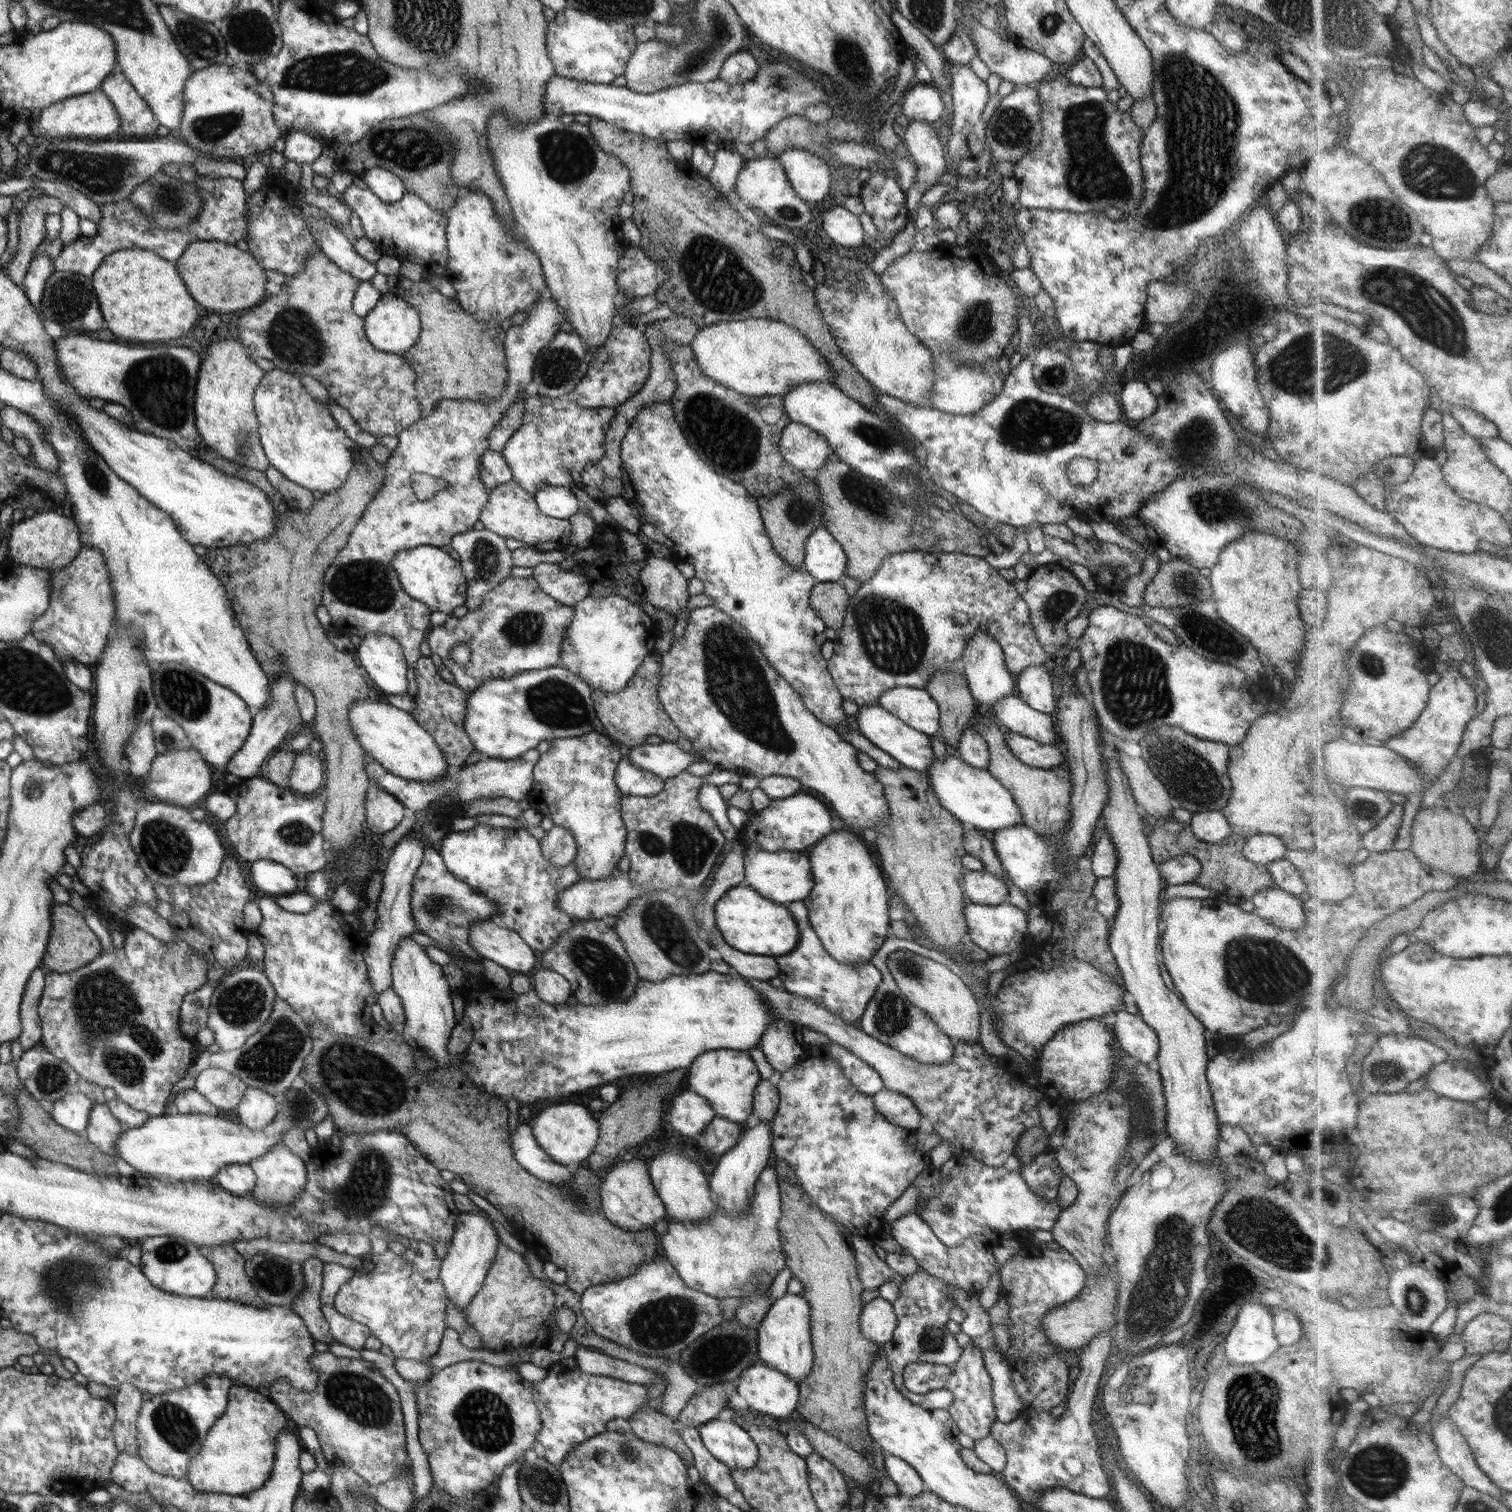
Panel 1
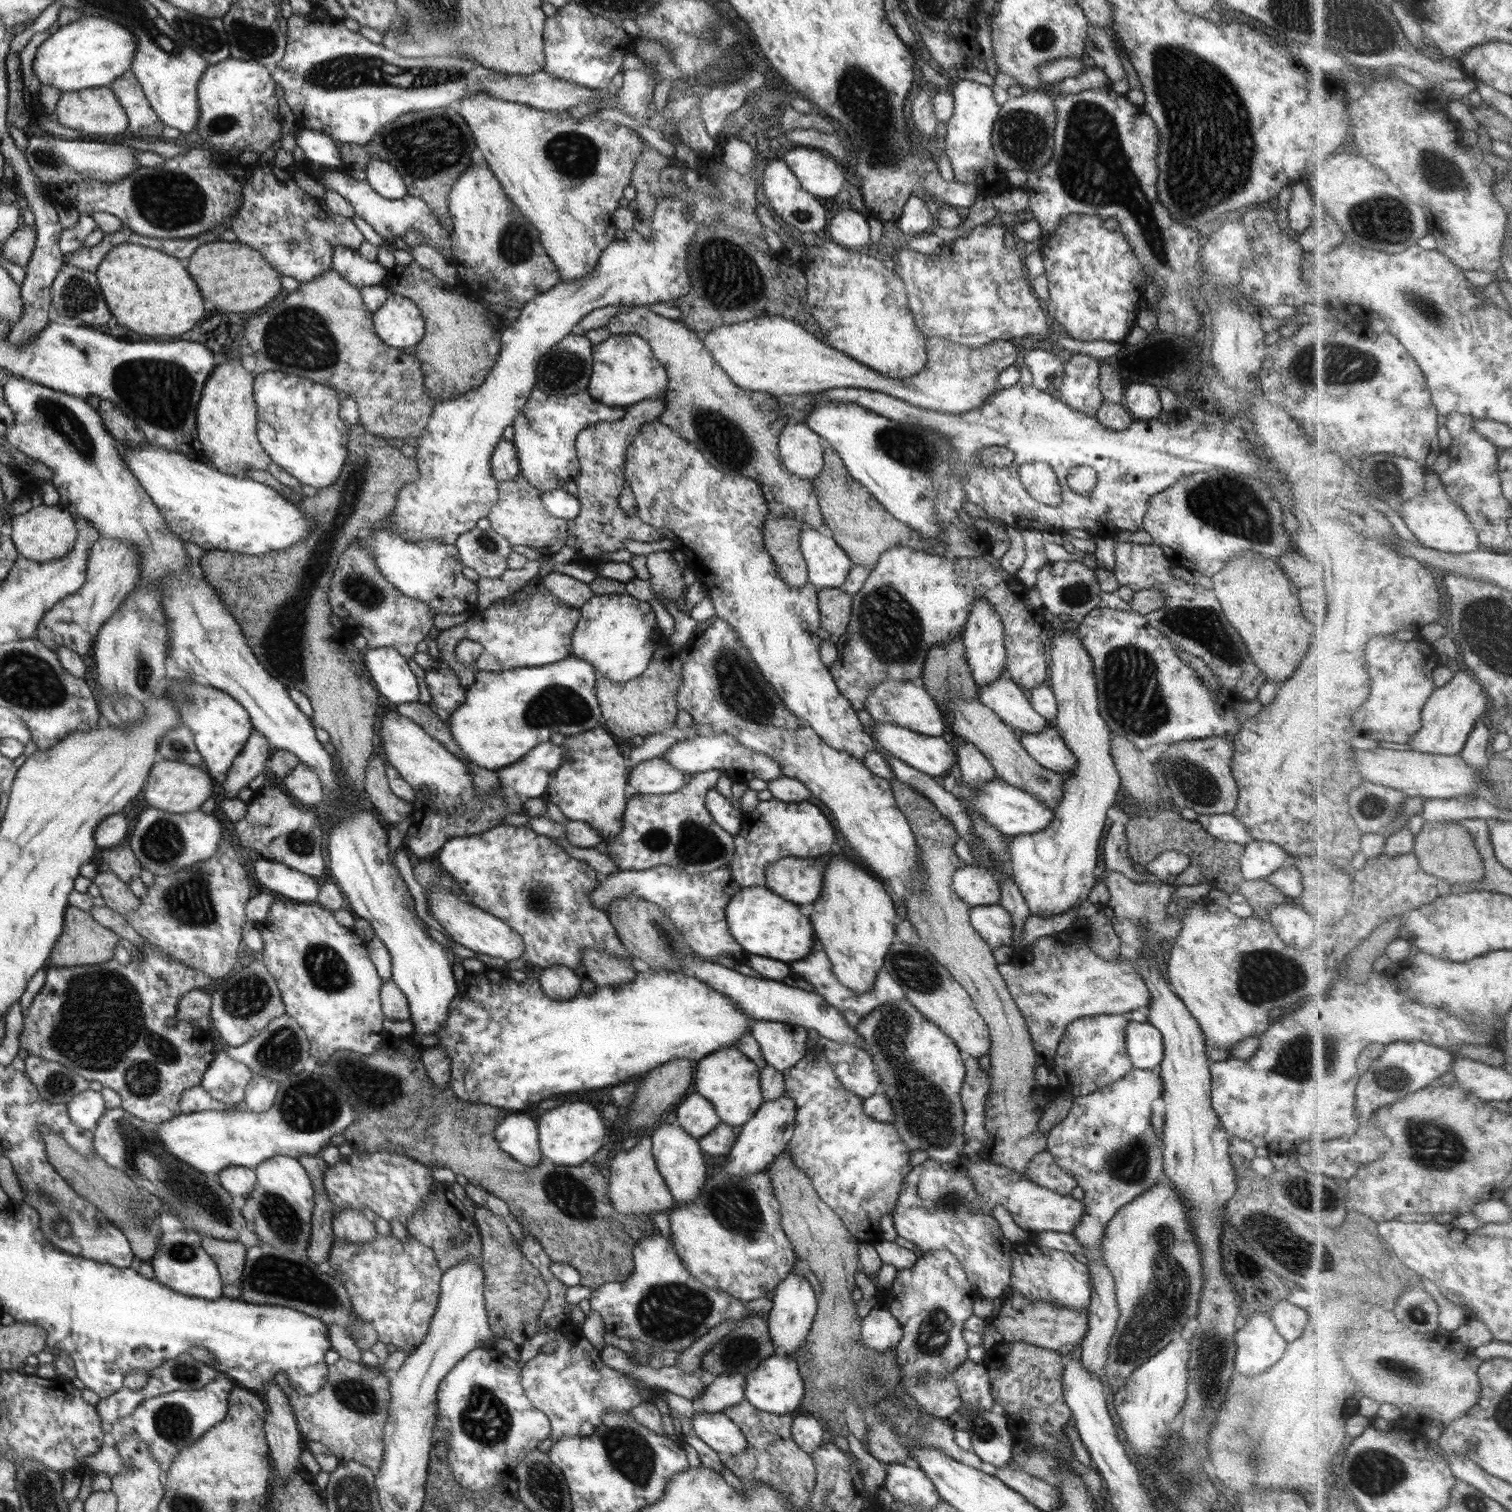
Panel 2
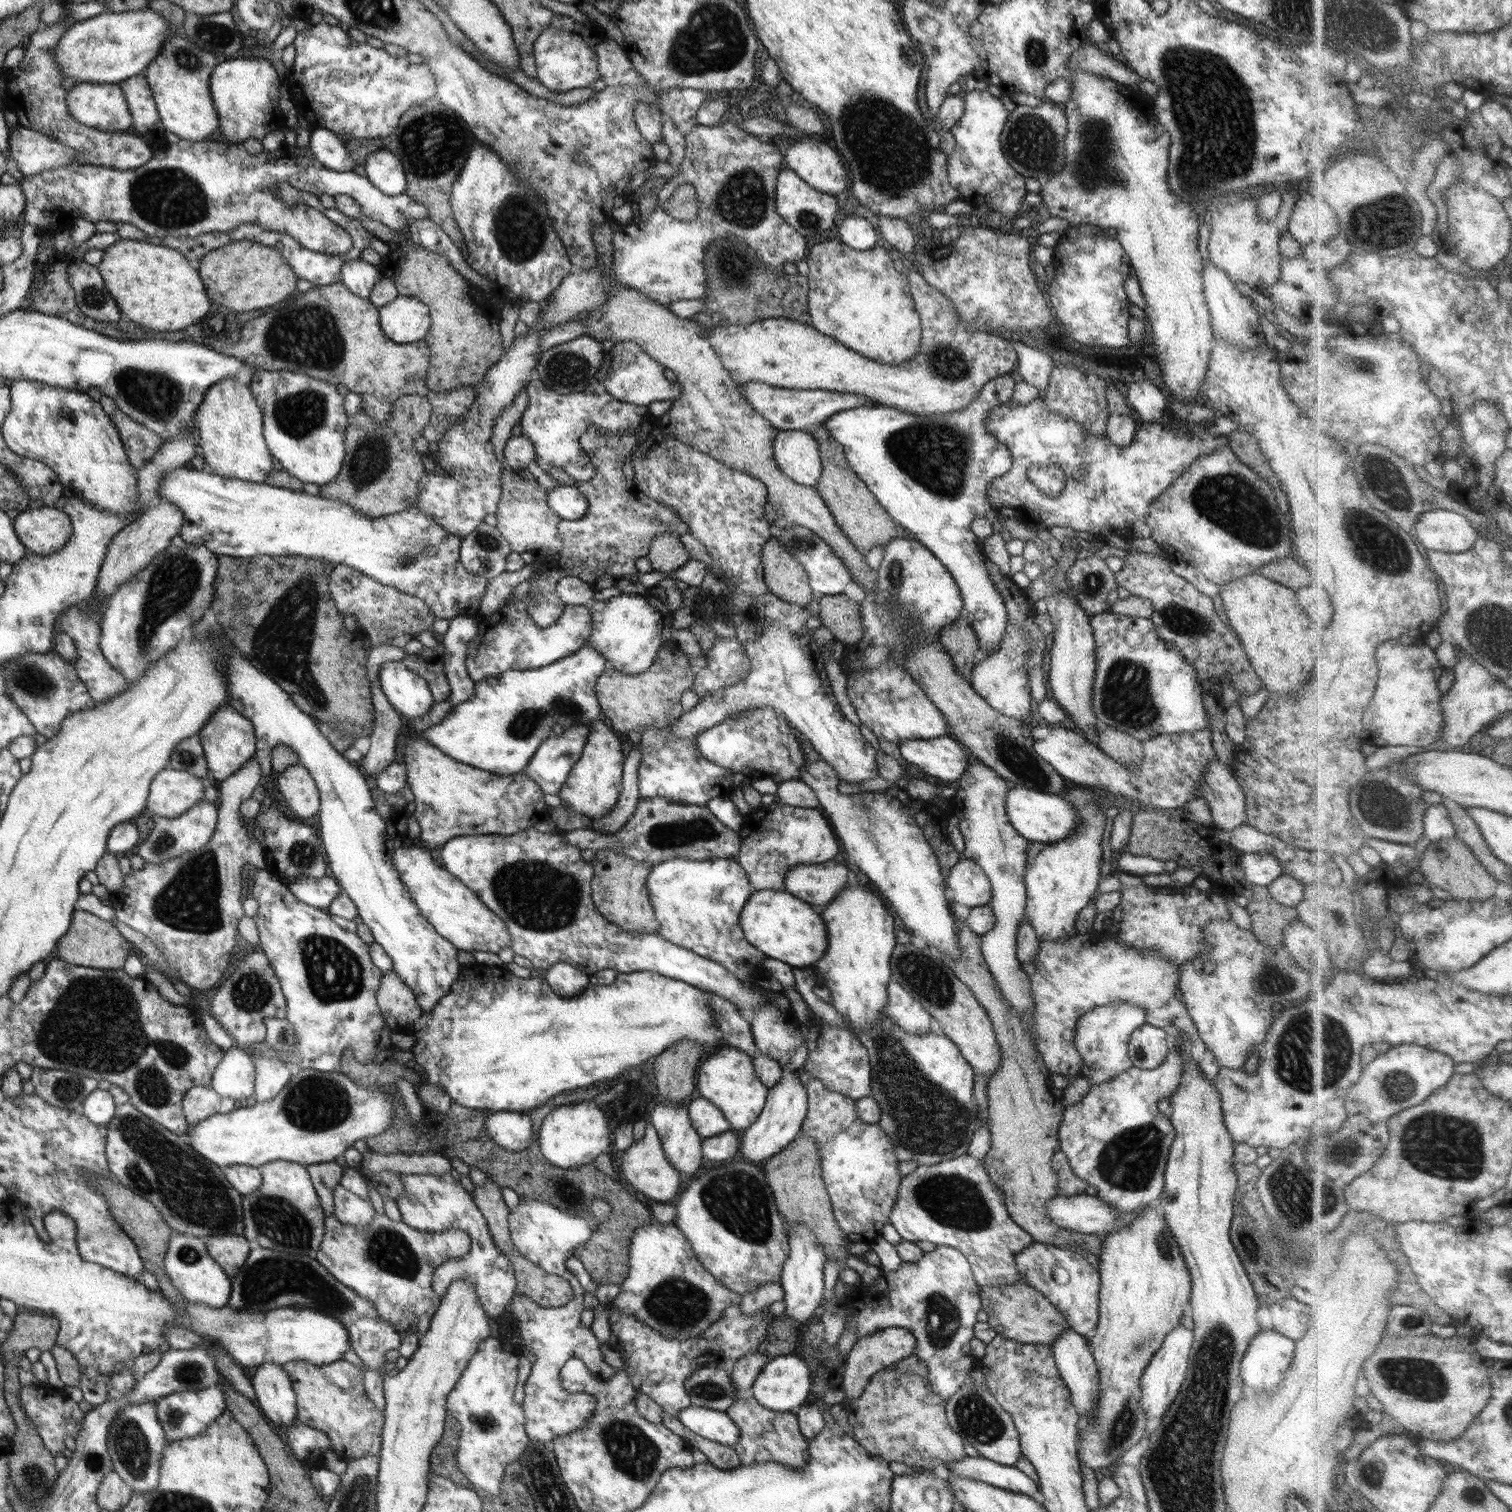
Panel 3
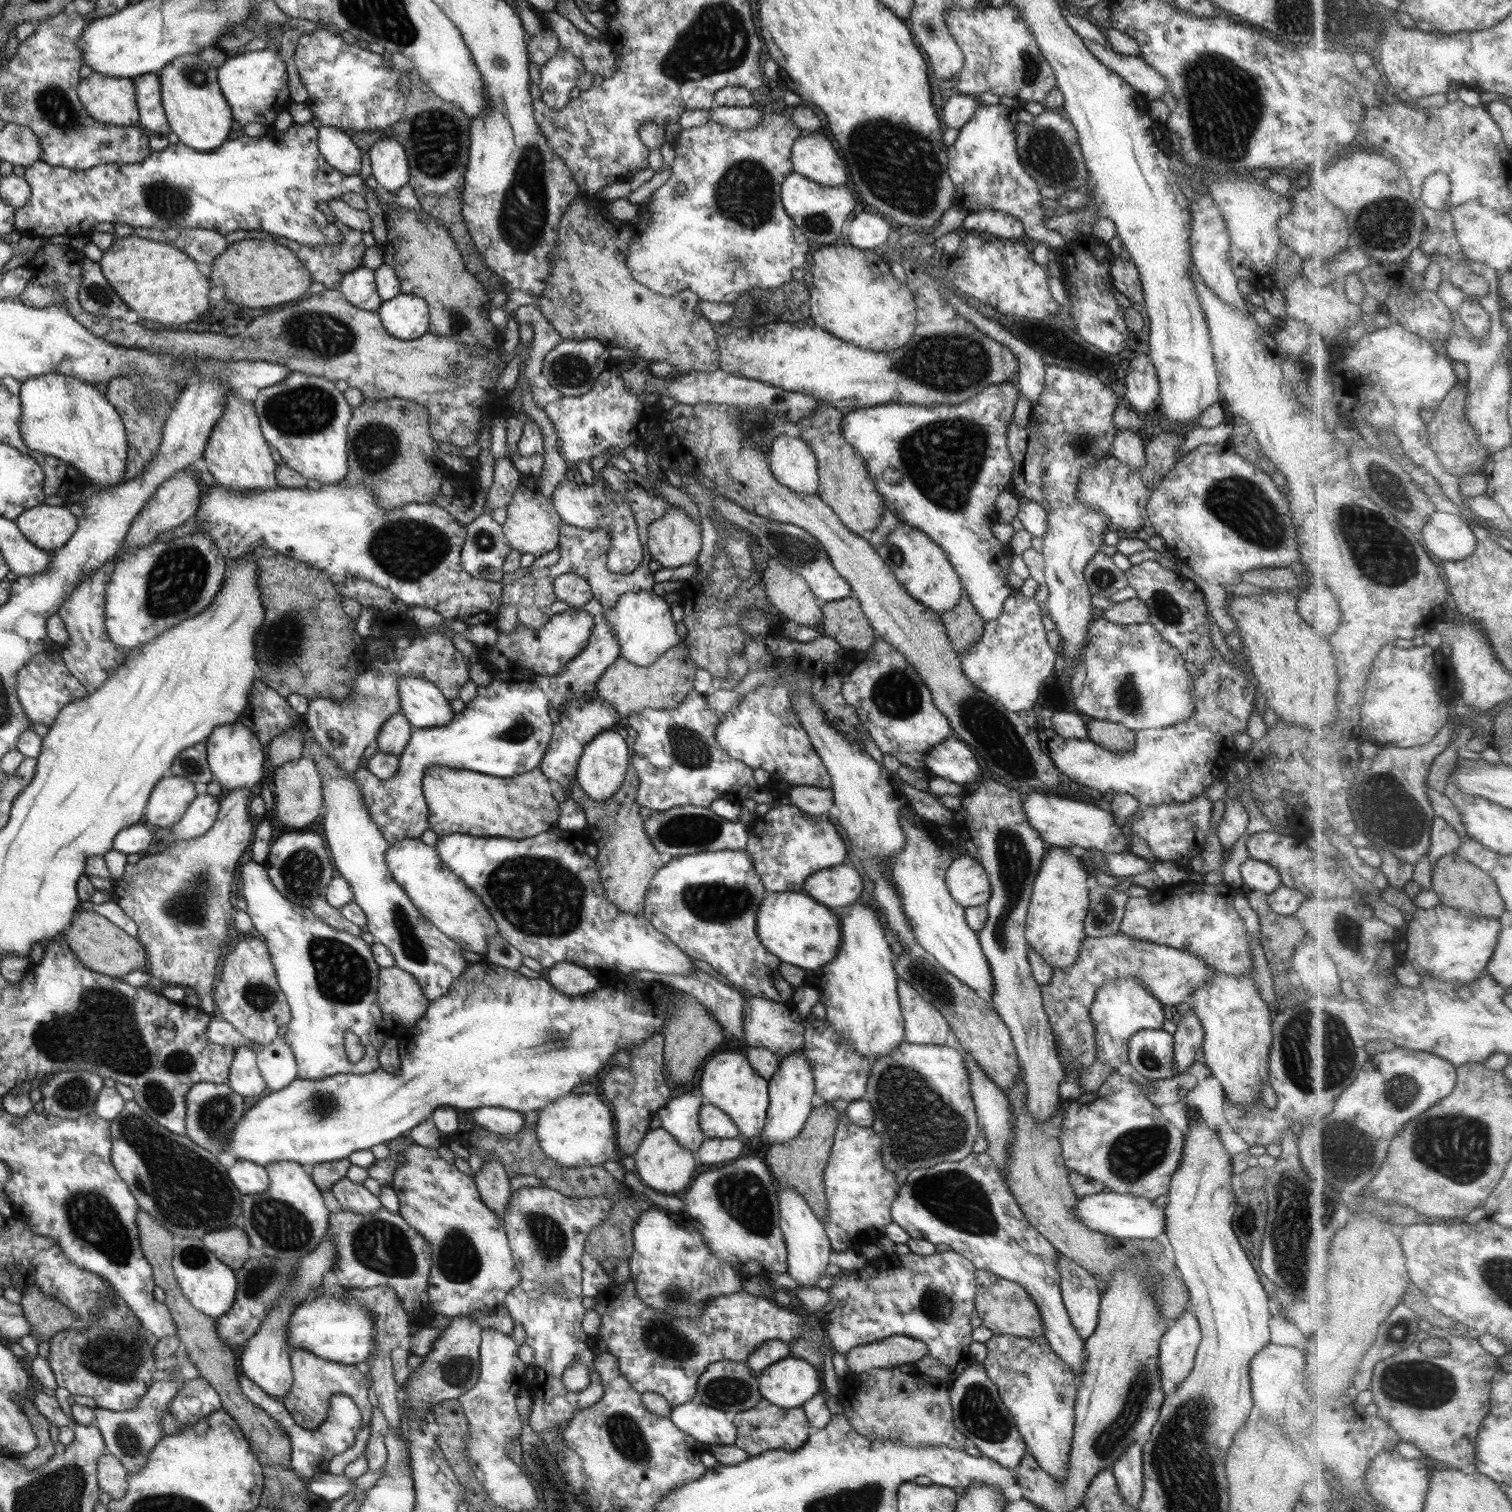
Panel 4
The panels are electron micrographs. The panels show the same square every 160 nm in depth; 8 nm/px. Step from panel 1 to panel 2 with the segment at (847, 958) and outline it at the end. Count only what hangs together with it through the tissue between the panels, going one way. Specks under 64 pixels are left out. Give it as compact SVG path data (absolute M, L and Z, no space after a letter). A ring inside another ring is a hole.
M838 854L828 855L823 870L822 892L812 903L812 913L808 916L816 938L822 943L823 949L831 962L834 974L845 987L851 991L863 993L870 990L874 984L876 973L882 968L886 954L895 934L896 906L890 896L889 887L880 878L874 878L872 872L864 870L850 858Z

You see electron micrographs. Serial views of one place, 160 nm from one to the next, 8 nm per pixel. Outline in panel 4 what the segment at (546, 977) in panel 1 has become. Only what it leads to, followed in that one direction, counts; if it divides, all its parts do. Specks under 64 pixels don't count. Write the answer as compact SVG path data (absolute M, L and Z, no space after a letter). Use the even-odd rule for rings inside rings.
M559 962L548 970L548 980L564 994L575 997L598 990L599 974L571 962Z

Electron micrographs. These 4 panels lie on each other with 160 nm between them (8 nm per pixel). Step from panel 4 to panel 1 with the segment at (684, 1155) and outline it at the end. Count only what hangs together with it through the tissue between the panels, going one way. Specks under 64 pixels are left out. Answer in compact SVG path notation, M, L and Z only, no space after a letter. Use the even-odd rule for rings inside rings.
M634 1158L630 1162L616 1161L604 1176L599 1188L602 1214L614 1225L622 1230L638 1232L647 1226L653 1226L665 1219L666 1206L657 1195L650 1173L648 1162L644 1159Z

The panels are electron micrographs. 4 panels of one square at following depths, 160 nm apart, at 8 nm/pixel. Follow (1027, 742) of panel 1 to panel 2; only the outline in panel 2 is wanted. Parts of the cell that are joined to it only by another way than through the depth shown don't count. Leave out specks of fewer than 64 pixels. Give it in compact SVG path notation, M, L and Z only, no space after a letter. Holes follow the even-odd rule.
M1048 726L1044 732L1038 732L1036 734L1020 733L1019 739L1024 750L1044 768L1063 773L1071 772L1075 767L1074 753L1066 746L1062 737L1053 728Z

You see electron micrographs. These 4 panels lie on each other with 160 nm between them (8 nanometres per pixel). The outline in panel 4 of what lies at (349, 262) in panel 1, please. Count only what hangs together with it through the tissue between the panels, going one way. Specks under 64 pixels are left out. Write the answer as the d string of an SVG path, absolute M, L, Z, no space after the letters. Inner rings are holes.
M364 265L346 274L337 289L361 309L376 311L383 303L377 291L375 269L366 268Z

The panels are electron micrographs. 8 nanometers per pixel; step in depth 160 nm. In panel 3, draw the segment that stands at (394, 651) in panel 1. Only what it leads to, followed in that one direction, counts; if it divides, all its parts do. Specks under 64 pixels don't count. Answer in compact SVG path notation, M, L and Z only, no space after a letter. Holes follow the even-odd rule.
M402 661L379 666L378 681L388 702L408 718L422 718L434 704L428 683Z

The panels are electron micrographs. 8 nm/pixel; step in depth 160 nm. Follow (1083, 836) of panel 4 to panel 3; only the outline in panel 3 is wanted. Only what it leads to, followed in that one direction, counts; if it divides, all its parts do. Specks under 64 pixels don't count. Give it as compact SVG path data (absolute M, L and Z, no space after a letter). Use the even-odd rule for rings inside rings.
M1010 786L1006 792L1005 807L1014 831L1032 843L1061 841L1076 832L1080 824L1075 808L1060 795L1044 794L1026 787Z

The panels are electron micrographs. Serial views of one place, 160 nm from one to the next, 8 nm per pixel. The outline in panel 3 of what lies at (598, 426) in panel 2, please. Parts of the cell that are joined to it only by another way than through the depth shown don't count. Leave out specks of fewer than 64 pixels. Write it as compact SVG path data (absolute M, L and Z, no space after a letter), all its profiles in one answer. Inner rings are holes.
M590 428L579 438L579 448L585 452L594 467L595 473L589 481L576 481L575 487L586 497L588 506L584 516L578 520L564 520L558 523L557 531L562 541L562 549L559 553L559 559L550 566L546 566L546 572L539 572L540 577L532 576L530 583L531 601L528 604L528 614L534 620L534 624L539 628L548 628L554 625L562 616L566 607L556 594L554 587L566 576L574 576L590 584L590 587L596 592L602 589L616 587L628 595L642 595L645 592L644 585L640 583L638 575L640 572L636 568L636 560L648 555L650 543L663 532L671 530L678 534L688 535L687 524L679 519L671 506L660 504L657 500L652 500L652 504L642 504L638 498L637 487L632 479L627 478L623 473L623 464L629 457L629 454L637 447L639 442L638 430L636 433L600 433L599 428Z

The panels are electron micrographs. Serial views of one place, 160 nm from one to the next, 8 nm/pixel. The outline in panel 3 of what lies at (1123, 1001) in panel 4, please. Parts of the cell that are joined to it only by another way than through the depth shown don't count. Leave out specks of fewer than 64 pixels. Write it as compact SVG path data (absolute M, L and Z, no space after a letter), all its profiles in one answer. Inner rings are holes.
M1113 1002L1109 1006L1099 1006L1078 1017L1078 1026L1074 1032L1074 1047L1084 1061L1078 1076L1083 1076L1090 1081L1090 1084L1096 1085L1128 1071L1132 1067L1128 1055L1130 1036L1142 1024L1147 1024L1146 1012L1143 1008L1125 1002Z

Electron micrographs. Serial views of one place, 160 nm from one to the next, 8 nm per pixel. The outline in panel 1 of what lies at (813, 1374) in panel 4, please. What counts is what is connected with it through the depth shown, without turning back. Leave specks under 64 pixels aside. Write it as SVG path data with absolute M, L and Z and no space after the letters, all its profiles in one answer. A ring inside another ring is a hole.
M759 1361L740 1373L736 1392L753 1411L784 1419L796 1410L799 1383Z

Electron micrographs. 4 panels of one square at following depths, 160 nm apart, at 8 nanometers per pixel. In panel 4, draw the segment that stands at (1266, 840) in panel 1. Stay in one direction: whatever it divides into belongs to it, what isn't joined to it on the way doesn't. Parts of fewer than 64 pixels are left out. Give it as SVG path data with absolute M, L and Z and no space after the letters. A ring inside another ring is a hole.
M1251 858L1246 859L1239 869L1243 884L1248 885L1250 890L1268 894L1282 885L1279 872L1271 864Z

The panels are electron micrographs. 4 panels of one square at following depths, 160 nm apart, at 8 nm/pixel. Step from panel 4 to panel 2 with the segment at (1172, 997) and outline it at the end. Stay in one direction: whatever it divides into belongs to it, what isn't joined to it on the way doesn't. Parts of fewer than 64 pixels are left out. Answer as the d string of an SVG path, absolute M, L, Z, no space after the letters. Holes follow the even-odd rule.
M1054 935L1022 947L1011 961L997 964L997 967L1025 1018L1034 1051L1045 1062L1056 1056L1065 1029L1074 1020L1102 1014L1130 1014L1140 1006L1147 1006L1150 1000L1150 993L1135 970L1133 959L1102 960L1086 945L1066 946Z

